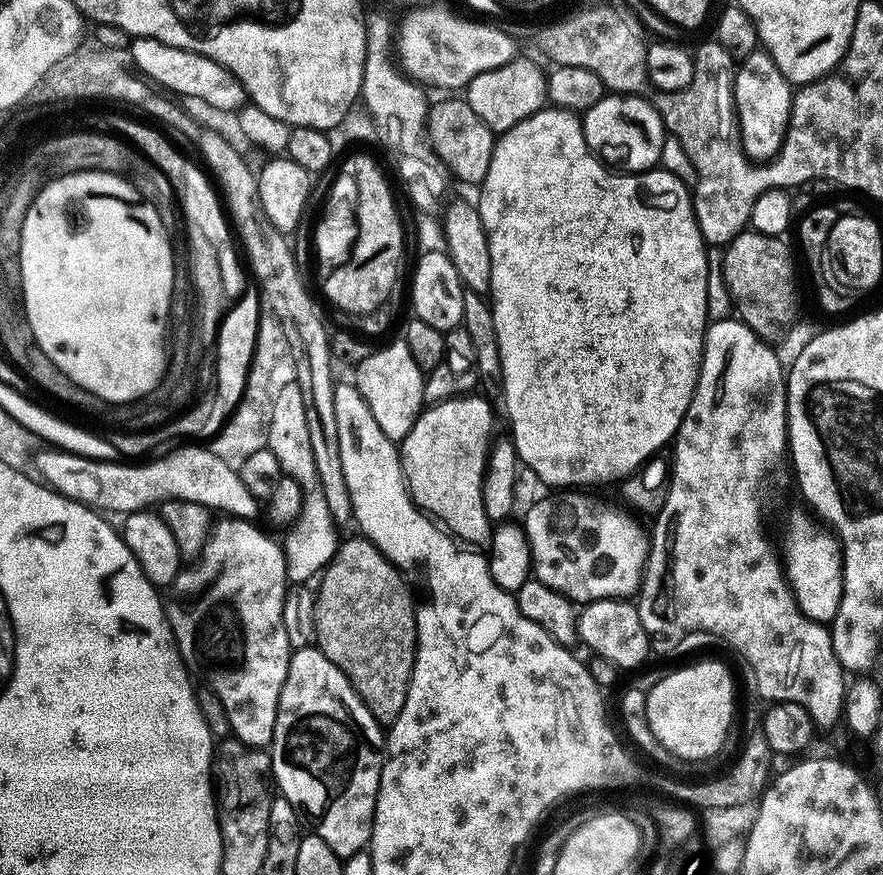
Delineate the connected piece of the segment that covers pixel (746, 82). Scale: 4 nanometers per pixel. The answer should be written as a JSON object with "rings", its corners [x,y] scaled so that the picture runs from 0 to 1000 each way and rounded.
{"rings":[[[855,57],[837,72],[830,96],[838,160],[848,182],[867,185],[882,174],[891,154],[899,109],[896,96],[881,80],[880,73],[866,57]]]}

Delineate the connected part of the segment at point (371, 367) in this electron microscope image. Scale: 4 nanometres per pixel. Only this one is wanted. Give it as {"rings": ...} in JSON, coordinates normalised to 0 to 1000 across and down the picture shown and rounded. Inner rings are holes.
{"rings":[[[456,391],[427,397],[413,413],[402,417],[401,425],[403,443],[410,455],[414,455],[414,464],[419,464],[428,487],[433,487],[433,496],[450,505],[458,503],[481,465],[481,426],[477,425],[473,414],[469,414],[464,400]]]}

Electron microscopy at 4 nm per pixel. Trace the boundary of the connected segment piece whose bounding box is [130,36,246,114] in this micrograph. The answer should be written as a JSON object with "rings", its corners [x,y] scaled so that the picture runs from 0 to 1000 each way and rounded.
{"rings":[[[156,41],[148,47],[147,63],[155,83],[166,88],[171,95],[189,101],[191,105],[200,105],[215,112],[229,112],[229,117],[238,117],[238,121],[251,126],[255,130],[266,129],[279,118],[276,99],[260,85],[260,80],[227,59],[206,57],[202,53],[188,53],[188,48]]]}

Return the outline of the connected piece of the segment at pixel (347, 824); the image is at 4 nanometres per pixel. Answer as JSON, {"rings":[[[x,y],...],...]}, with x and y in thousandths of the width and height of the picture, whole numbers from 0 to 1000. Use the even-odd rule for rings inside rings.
{"rings":[[[336,739],[331,746],[331,767],[326,769],[326,777],[317,794],[317,810],[313,817],[313,833],[308,840],[306,863],[308,865],[307,890],[310,893],[316,909],[323,910],[348,936],[349,933],[353,936],[353,942],[358,945],[354,946],[357,954],[362,955],[365,962],[369,962],[369,967],[374,967],[374,971],[378,971],[378,976],[393,981],[403,974],[413,973],[418,968],[421,959],[421,941],[426,929],[426,909],[430,902],[430,890],[437,867],[437,837],[424,821],[420,811],[410,802],[410,798],[403,792],[401,784],[392,775],[392,770],[387,770],[387,766],[378,757],[374,757],[374,752],[369,752],[369,747],[365,747],[361,739]]]}

